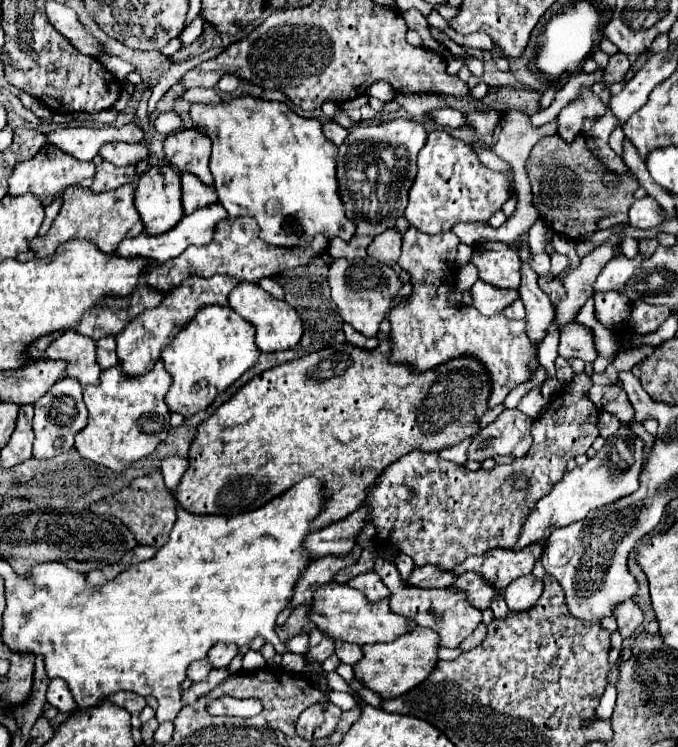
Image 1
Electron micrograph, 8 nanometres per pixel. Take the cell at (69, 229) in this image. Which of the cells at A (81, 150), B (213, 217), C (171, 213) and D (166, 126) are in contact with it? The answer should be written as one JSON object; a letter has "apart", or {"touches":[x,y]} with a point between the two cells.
{"A":"apart","B":{"touches":[128,237]},"C":{"touches":[137,210]},"D":"apart"}

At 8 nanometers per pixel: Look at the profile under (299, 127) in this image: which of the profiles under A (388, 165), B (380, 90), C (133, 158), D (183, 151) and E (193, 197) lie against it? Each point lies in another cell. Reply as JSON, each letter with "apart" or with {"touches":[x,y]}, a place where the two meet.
{"A":{"touches":[339,194]},"B":"apart","C":"apart","D":{"touches":[210,151]},"E":{"touches":[216,192]}}

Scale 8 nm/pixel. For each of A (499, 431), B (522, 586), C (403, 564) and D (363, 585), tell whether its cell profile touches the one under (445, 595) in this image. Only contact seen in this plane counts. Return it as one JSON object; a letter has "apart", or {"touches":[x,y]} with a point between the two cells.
{"A":"apart","B":"apart","C":{"touches":[399,571]},"D":{"touches":[383,582]}}

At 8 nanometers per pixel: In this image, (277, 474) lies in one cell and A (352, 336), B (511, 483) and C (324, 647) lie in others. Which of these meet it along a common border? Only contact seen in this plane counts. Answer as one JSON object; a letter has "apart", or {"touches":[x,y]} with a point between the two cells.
{"A":{"touches":[354,345]},"B":{"touches":[394,463]},"C":"apart"}

